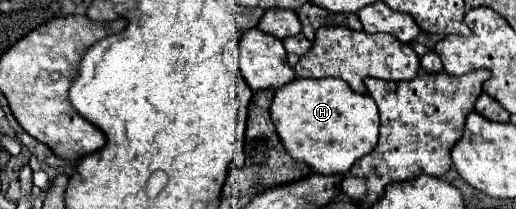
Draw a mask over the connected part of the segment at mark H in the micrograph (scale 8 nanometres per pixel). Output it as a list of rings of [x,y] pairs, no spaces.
[[[297,78],[293,84],[279,88],[271,104],[271,120],[277,128],[285,152],[297,162],[309,164],[313,172],[319,174],[345,174],[359,158],[363,158],[375,148],[379,136],[379,112],[373,98],[367,94],[353,92],[339,78],[319,78],[319,80]]]

